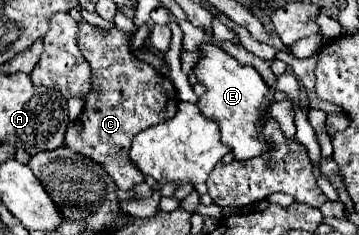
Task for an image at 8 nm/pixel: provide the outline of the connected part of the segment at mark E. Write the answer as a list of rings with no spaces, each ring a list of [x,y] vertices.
[[[200,44],[198,52],[202,56],[194,66],[194,74],[196,74],[196,80],[202,82],[206,88],[206,92],[198,96],[198,108],[206,118],[212,118],[214,122],[218,122],[222,142],[230,148],[230,152],[234,154],[234,160],[250,160],[262,154],[266,146],[262,146],[260,142],[258,122],[266,102],[266,92],[268,92],[266,82],[252,66],[240,64],[238,60],[234,60],[214,44]]]

